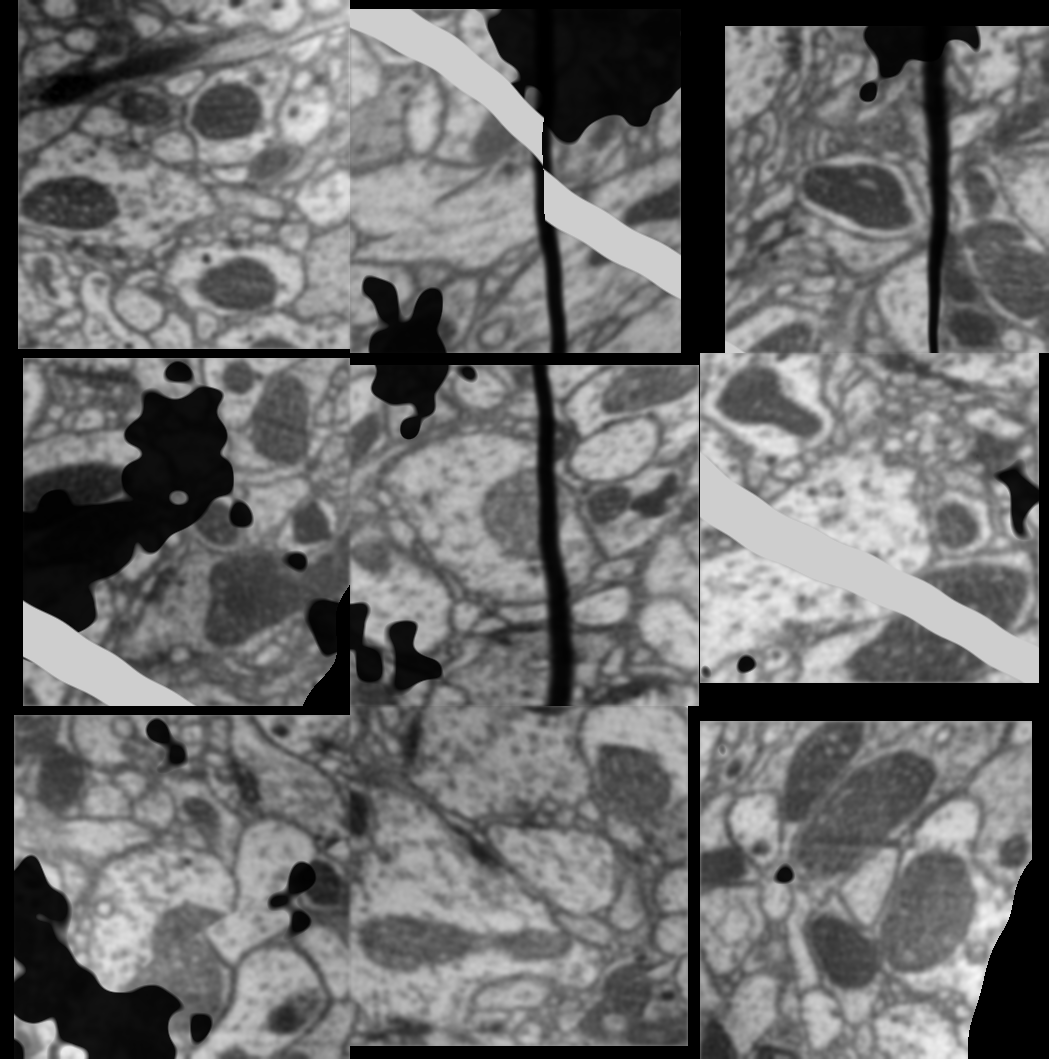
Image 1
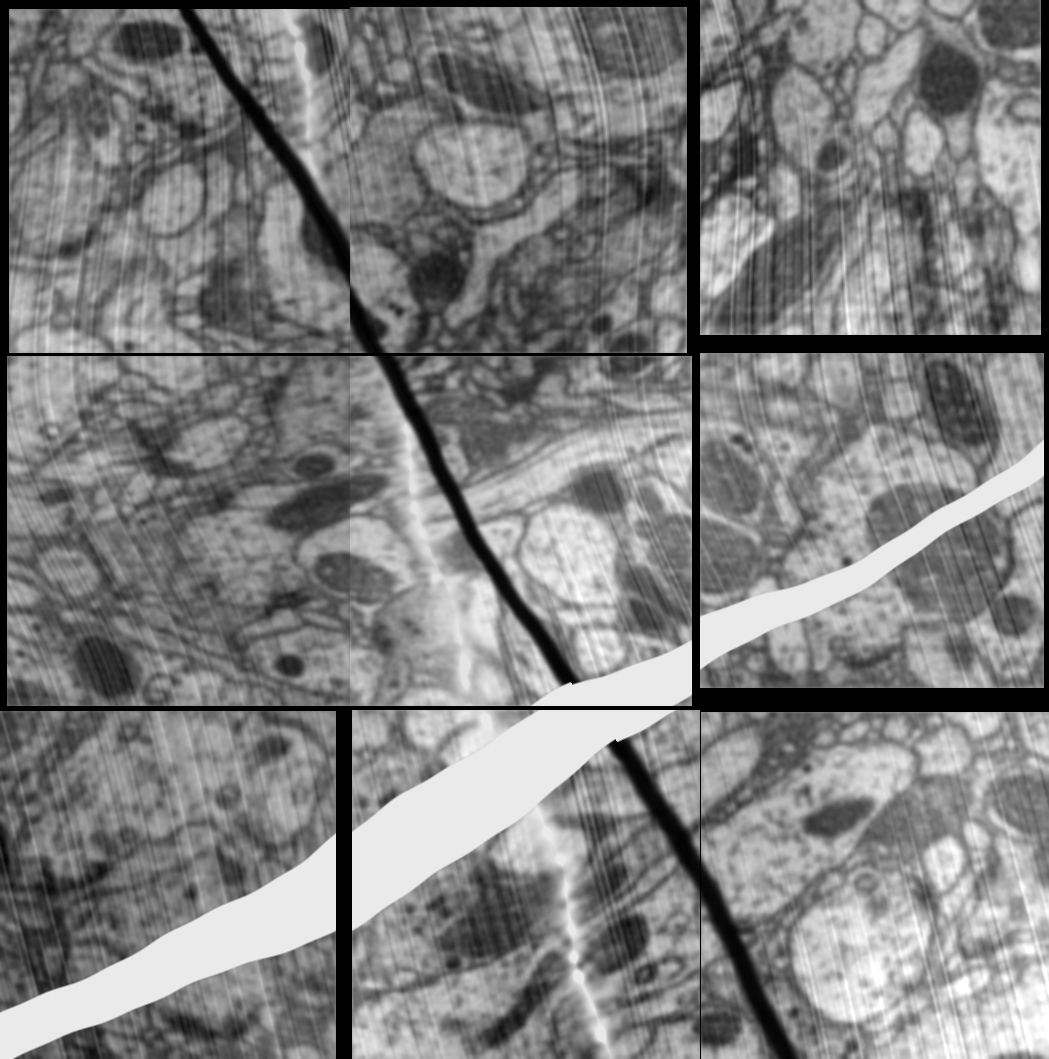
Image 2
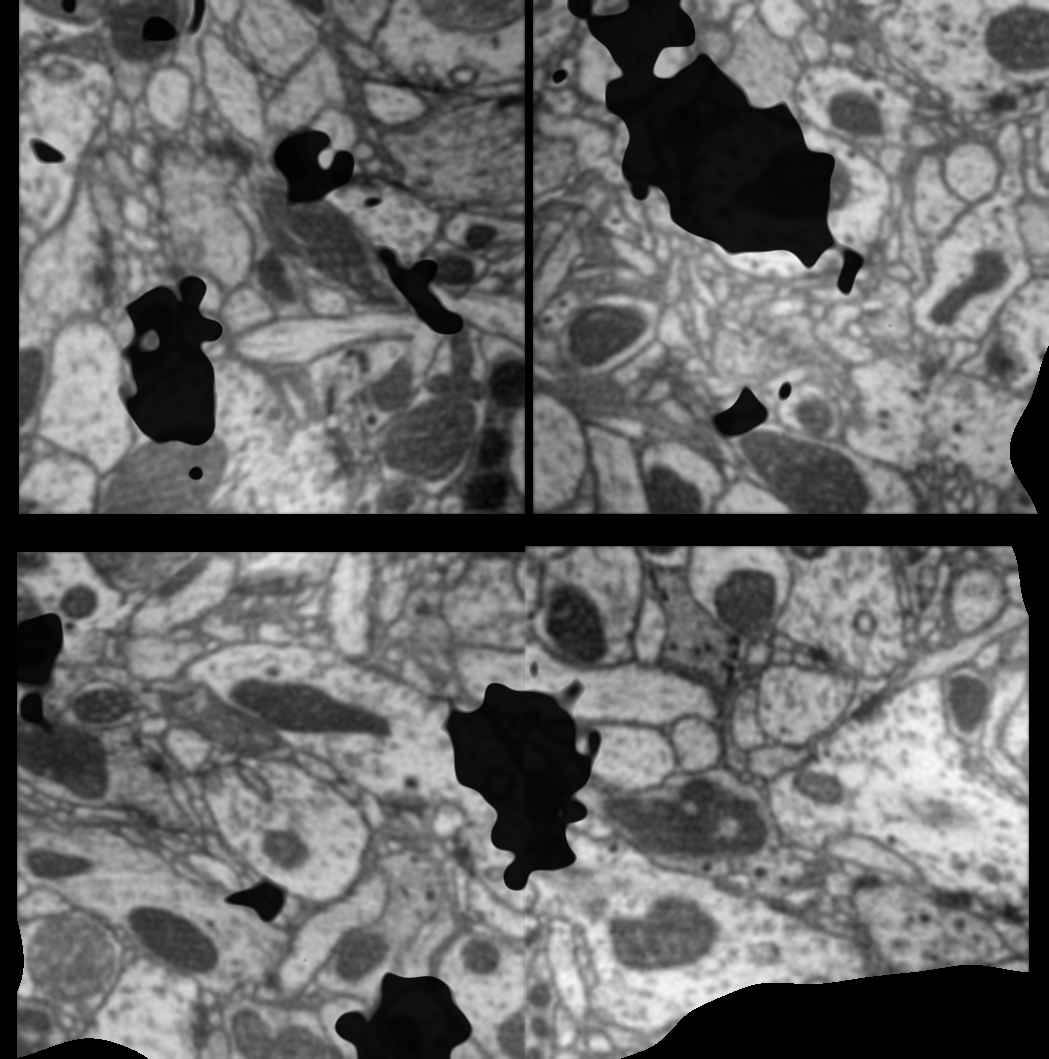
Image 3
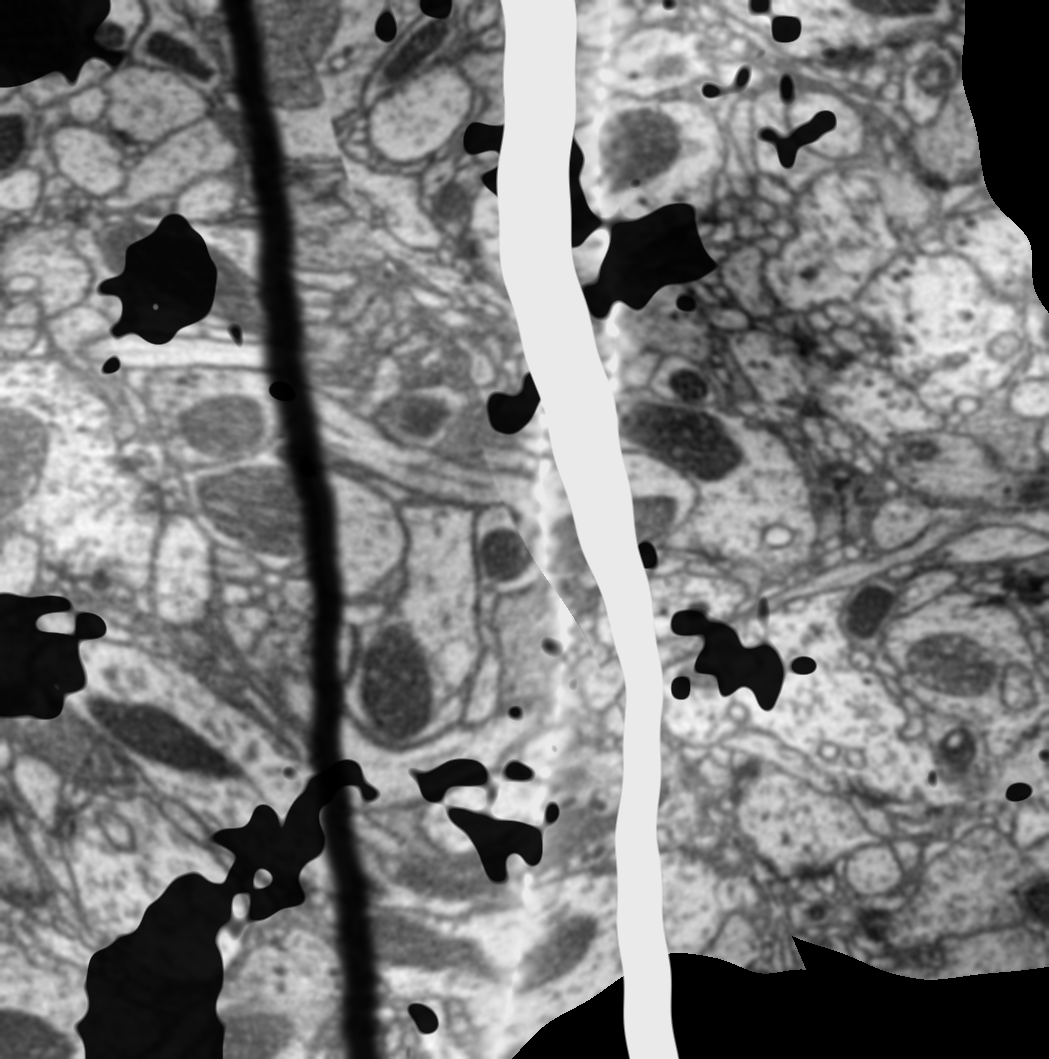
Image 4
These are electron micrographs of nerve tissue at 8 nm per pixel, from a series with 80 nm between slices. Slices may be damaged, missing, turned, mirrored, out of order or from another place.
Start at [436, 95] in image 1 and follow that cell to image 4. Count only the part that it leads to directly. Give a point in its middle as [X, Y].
[483, 703]

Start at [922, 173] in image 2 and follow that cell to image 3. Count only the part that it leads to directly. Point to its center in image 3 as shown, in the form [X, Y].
[169, 100]

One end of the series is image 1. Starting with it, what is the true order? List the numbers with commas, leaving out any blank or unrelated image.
1, 3, 4, 2

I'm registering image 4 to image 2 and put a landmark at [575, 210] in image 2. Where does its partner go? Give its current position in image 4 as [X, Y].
[334, 205]

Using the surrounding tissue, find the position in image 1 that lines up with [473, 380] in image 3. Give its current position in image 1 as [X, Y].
[973, 233]

